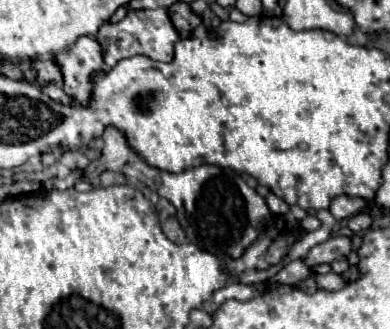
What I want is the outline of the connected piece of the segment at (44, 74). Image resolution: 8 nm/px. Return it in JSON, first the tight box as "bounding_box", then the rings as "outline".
{"bounding_box":[28,58,62,86],"outline":[[[36,58],[36,60],[28,60],[28,66],[36,72],[34,82],[38,86],[46,86],[46,84],[58,84],[62,86],[62,70],[56,64],[54,58]]]}

